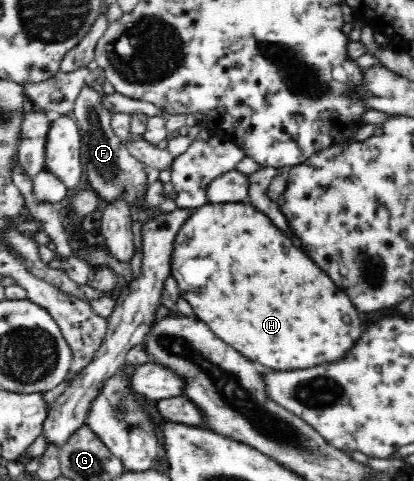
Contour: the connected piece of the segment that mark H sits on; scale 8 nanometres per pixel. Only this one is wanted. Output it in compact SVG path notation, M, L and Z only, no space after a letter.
M211 203L203 204L199 208L192 211L183 226L177 232L175 244L173 244L173 278L179 284L181 294L185 296L185 300L193 306L193 312L197 318L201 318L205 324L211 326L211 330L225 340L227 344L231 344L233 348L237 348L241 354L245 354L247 358L251 358L253 362L263 364L265 368L273 368L273 370L303 370L303 368L313 368L313 366L321 366L327 362L339 362L343 360L355 346L355 342L361 338L363 334L363 322L359 320L359 312L355 310L355 306L351 304L349 296L337 288L333 284L333 280L309 258L305 256L289 238L288 234L277 228L272 220L259 209L256 209L251 203Z

